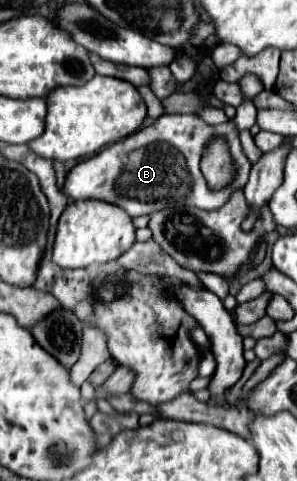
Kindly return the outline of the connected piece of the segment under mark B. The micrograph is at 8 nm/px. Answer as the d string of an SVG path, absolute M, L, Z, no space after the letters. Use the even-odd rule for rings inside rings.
M168 113L156 119L152 125L138 129L134 135L104 147L94 157L80 161L68 173L64 183L64 193L72 197L74 201L100 199L100 201L114 203L126 209L132 217L150 215L162 207L170 207L170 191L172 191L172 207L174 203L186 203L190 207L200 207L200 209L218 209L222 207L222 203L226 203L226 199L230 199L234 191L246 185L250 167L252 163L246 159L242 151L234 121L208 125L208 123L202 123L198 115L192 115L192 113L182 113L182 115ZM216 135L226 137L232 159L238 165L238 175L234 183L230 183L228 187L220 191L212 191L200 171L202 149Z

